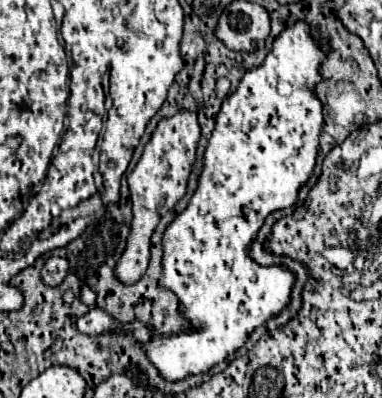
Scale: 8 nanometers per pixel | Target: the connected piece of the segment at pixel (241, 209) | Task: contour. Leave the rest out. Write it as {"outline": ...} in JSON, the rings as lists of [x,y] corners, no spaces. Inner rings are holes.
{"outline":[[[298,20],[274,40],[272,50],[266,54],[260,66],[246,70],[238,88],[222,102],[222,108],[216,116],[216,126],[210,136],[210,142],[204,150],[204,168],[198,180],[198,188],[190,198],[186,210],[182,210],[174,222],[164,230],[162,236],[162,276],[158,280],[160,288],[166,288],[176,294],[180,314],[190,322],[190,332],[180,334],[154,334],[144,322],[122,324],[102,308],[90,308],[88,314],[80,316],[76,326],[82,334],[108,334],[124,332],[136,340],[146,352],[146,358],[156,366],[158,374],[168,382],[178,382],[194,374],[208,372],[218,362],[226,360],[236,352],[248,336],[278,316],[290,302],[290,292],[296,284],[296,274],[286,266],[260,266],[248,256],[248,248],[254,242],[260,226],[266,216],[274,210],[290,208],[298,190],[308,182],[314,172],[318,138],[322,132],[322,102],[316,98],[314,88],[322,80],[320,66],[328,56],[328,50],[320,46],[328,44],[324,38],[314,38],[312,26],[304,20]]]}

